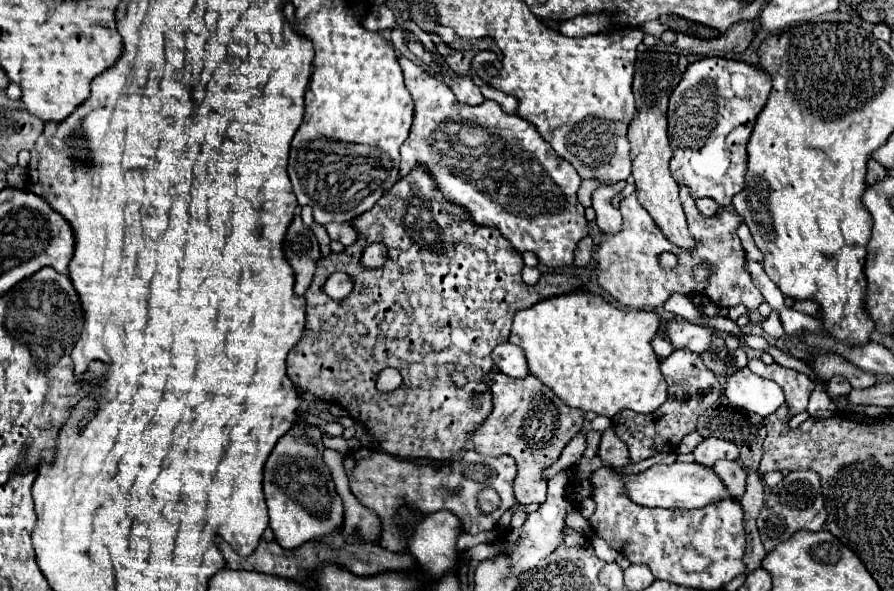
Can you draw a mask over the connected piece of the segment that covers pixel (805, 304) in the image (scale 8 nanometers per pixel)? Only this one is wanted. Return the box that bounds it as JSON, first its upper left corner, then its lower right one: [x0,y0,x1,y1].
[794,300,822,318]

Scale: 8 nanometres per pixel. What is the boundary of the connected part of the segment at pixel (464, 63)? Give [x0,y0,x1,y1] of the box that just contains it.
[432,34,476,74]

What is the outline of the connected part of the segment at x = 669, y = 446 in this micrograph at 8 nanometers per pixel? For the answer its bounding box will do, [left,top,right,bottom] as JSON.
[614,350,722,462]

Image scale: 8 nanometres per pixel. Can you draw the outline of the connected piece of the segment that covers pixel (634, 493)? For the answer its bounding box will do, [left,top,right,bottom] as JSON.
[616,462,728,508]

